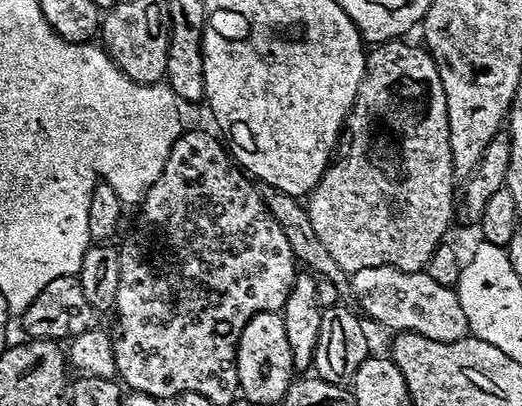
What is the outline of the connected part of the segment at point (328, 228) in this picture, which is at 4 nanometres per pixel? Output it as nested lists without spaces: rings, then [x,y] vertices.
[[[410,40],[379,42],[367,53],[364,76],[360,80],[360,88],[356,92],[356,100],[346,118],[346,124],[338,136],[338,144],[332,155],[332,161],[322,173],[322,179],[310,191],[308,201],[305,203],[308,220],[312,220],[312,229],[315,230],[316,237],[323,242],[324,248],[328,248],[332,260],[336,260],[336,264],[340,264],[340,268],[344,268],[349,275],[354,275],[360,269],[381,266],[402,269],[406,273],[425,271],[432,252],[436,252],[436,248],[443,245],[445,238],[442,237],[445,236],[450,221],[453,223],[456,218],[456,179],[452,164],[448,104],[444,84],[440,80],[439,65],[434,61],[434,57],[430,55],[425,45],[413,46],[412,43],[406,41]]]

